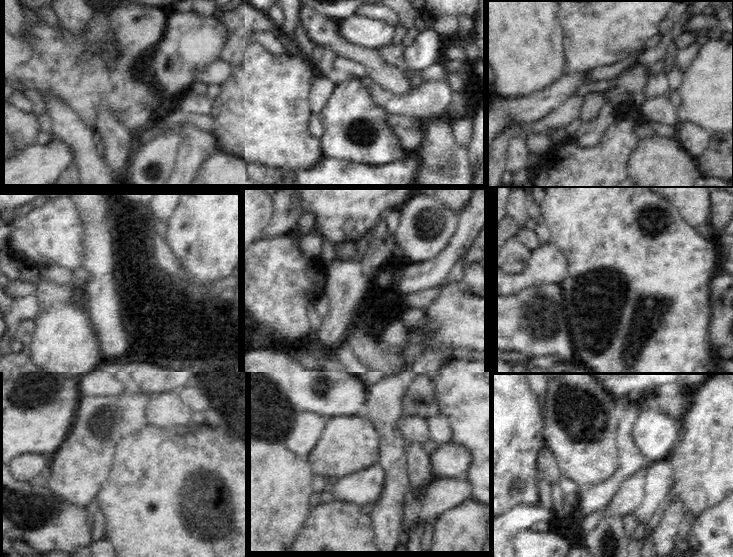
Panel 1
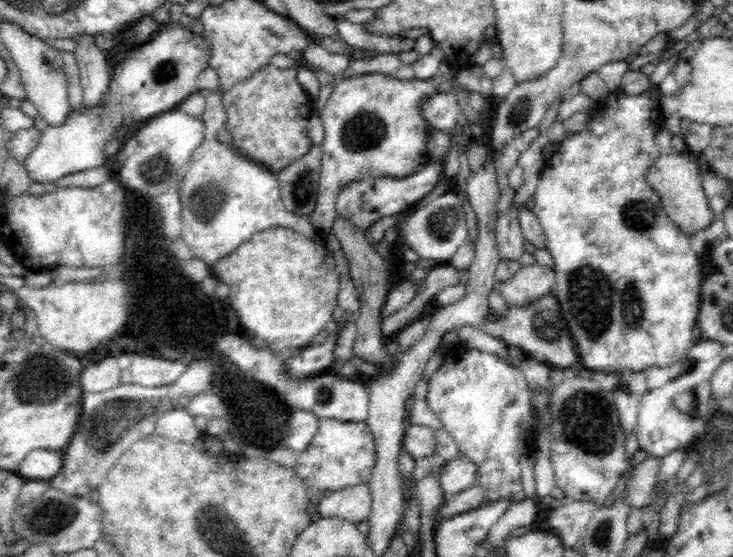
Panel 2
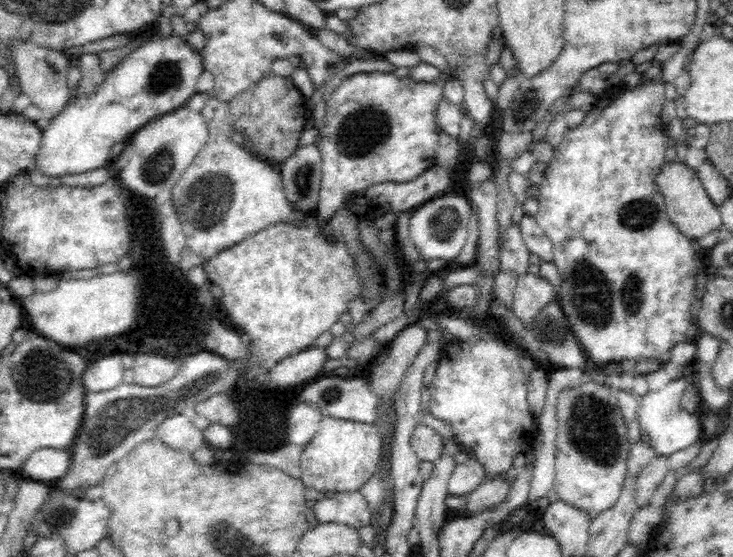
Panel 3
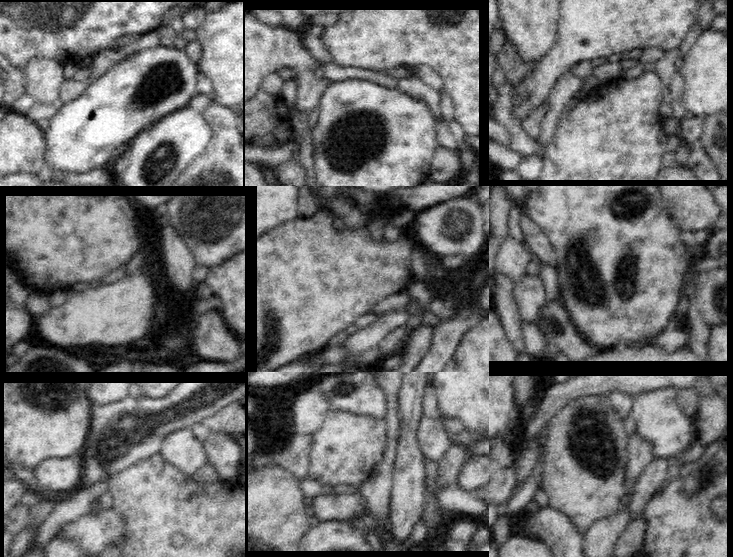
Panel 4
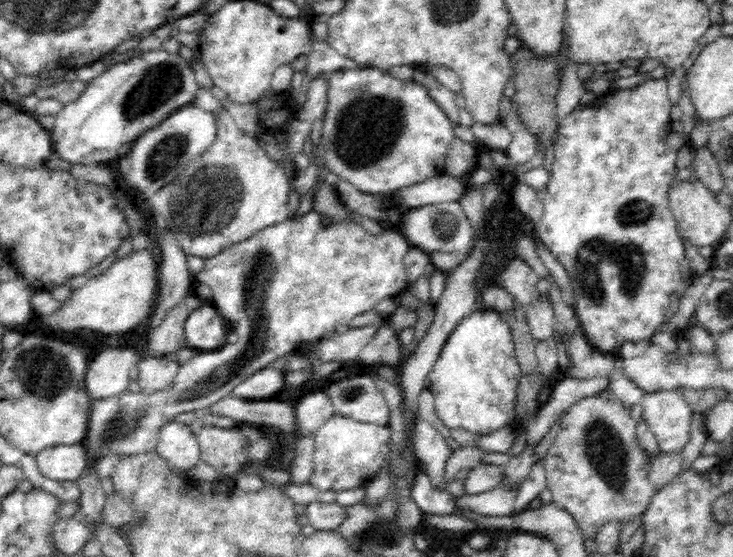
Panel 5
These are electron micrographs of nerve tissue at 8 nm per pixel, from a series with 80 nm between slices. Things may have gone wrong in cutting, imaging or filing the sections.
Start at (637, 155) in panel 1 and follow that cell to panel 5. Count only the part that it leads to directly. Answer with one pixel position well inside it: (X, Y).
(701, 219)

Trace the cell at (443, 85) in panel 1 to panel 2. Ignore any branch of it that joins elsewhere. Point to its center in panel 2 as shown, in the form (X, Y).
(441, 111)

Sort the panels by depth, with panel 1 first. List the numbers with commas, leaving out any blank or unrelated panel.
1, 2, 3, 4, 5

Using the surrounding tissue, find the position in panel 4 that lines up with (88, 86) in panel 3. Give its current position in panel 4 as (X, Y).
(86, 87)

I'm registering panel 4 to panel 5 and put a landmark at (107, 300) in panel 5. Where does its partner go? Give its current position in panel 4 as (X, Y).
(112, 310)

